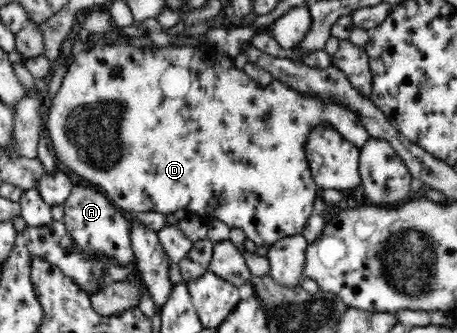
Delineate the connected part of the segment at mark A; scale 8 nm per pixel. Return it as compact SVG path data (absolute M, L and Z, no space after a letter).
M77 184L64 202L64 223L73 237L74 243L88 256L97 256L97 252L112 258L111 265L133 262L135 254L131 249L130 221L124 213L94 188Z

